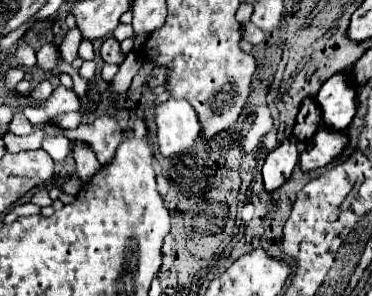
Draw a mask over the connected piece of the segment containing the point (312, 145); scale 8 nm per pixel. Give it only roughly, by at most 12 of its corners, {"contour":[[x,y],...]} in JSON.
{"contour":[[320,129],[300,153],[300,169],[328,165],[346,133]]}

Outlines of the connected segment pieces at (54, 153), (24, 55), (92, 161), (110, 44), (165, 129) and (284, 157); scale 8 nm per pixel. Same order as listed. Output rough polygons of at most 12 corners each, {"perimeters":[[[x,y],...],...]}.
{"perimeters":[[[46,127],[42,149],[54,161],[64,161],[70,141],[60,129]],[[21,38],[15,60],[24,67],[36,65],[35,51]],[[72,141],[72,157],[82,181],[100,169],[84,141]],[[106,37],[100,51],[106,63],[122,63],[124,55],[114,37]],[[186,99],[156,107],[164,157],[194,145],[200,123]],[[294,137],[268,153],[262,167],[266,191],[288,181],[298,163]]]}

